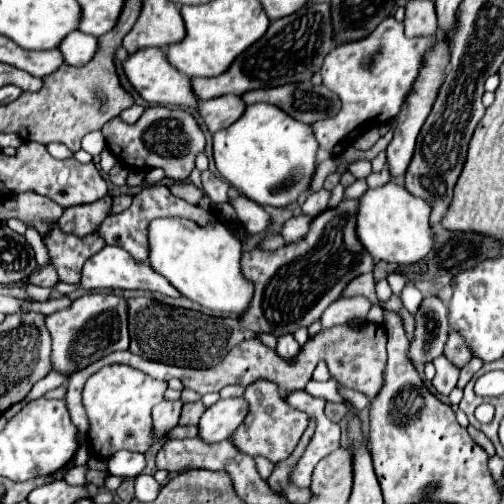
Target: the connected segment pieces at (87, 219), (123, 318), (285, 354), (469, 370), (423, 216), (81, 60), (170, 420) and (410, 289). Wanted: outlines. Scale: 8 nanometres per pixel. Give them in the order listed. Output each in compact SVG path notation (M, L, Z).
M107 194L93 204L65 208L63 216L59 218L59 228L63 228L63 232L85 236L101 226L101 222L109 216L111 206L113 206L113 202L111 202L111 196Z
M95 292L77 298L71 308L55 312L45 318L45 326L53 338L51 366L55 372L71 376L89 364L101 360L103 356L127 350L129 348L129 332L127 332L127 306L125 300L113 294Z
M281 336L279 338L279 344L277 344L277 352L279 352L279 356L281 358L287 358L287 360L291 360L291 358L295 358L297 354L299 354L299 350L301 350L301 346L295 342L295 338L293 336Z
M471 358L471 360L469 360L469 362L460 369L457 386L459 386L459 388L463 388L463 386L471 380L471 376L473 376L481 366L483 366L483 360L479 360L479 358Z
M385 184L381 188L367 190L359 198L355 214L355 234L361 246L373 256L375 262L413 264L427 256L433 246L433 232L429 228L431 206L411 196L401 184Z
M77 30L77 32L71 32L71 36L67 36L67 40L63 40L59 50L65 56L65 64L83 66L83 64L87 64L87 60L91 60L97 54L99 40L91 34L83 34Z
M161 402L153 408L153 440L165 440L167 432L173 430L173 426L177 426L179 414L181 414L181 406L183 402Z
M405 286L403 288L403 292L401 292L401 302L403 302L403 306L409 310L409 314L411 316L415 316L417 312L415 310L419 310L419 304L421 304L421 300L423 300L423 296L421 296L421 292L415 288L415 286Z

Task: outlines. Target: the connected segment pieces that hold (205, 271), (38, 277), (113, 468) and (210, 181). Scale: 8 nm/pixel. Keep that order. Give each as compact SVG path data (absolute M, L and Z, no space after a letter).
M153 220L149 228L151 256L155 272L165 276L181 296L209 310L243 316L253 298L253 284L241 272L241 240L225 224L197 226L191 220Z
M43 268L41 272L33 274L29 278L29 282L35 284L35 286L41 286L41 288L53 288L55 282L57 282L57 272L53 268Z
M121 450L109 460L109 474L113 476L139 476L145 468L145 458L139 452Z
M205 170L205 172L201 172L201 184L203 184L205 196L209 196L213 202L217 202L217 206L227 202L227 188L229 188L229 184L225 180L221 180L213 172Z

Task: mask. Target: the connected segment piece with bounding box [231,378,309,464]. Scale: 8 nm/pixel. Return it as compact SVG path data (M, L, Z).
M259 378L253 384L249 384L245 388L245 396L247 396L247 402L251 404L251 412L249 412L247 420L243 422L243 426L239 426L235 430L235 434L231 436L233 446L239 448L239 452L253 456L253 458L265 456L273 464L287 460L291 456L291 452L295 450L295 446L299 444L303 432L307 430L309 416L299 410L287 408L287 402L279 396L277 384L271 380L265 380L265 378Z

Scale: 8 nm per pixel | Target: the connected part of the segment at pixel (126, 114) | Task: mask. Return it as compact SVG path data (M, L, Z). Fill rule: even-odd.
M131 106L131 108L127 108L127 110L123 110L121 114L119 114L119 118L123 120L123 122L127 122L127 124L133 124L133 122L137 122L139 118L141 118L141 114L143 114L143 106Z

